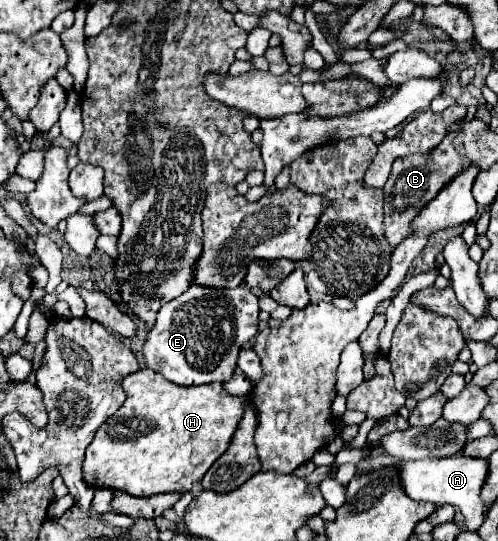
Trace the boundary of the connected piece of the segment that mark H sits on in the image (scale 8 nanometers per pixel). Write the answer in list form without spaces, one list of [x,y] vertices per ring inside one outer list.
[[[142,368],[128,374],[122,380],[122,388],[126,394],[124,404],[100,426],[84,456],[82,474],[90,488],[112,488],[128,492],[130,496],[154,496],[160,492],[190,490],[194,482],[204,478],[214,460],[222,456],[242,416],[244,398],[230,396],[218,382],[202,386],[178,386],[166,380],[162,374]]]

